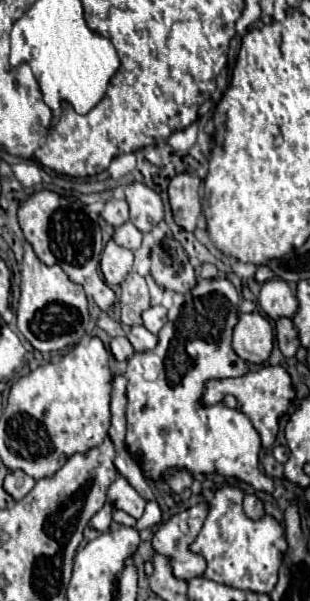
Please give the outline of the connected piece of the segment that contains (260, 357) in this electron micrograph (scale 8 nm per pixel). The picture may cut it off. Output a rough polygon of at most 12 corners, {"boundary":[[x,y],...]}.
{"boundary":[[259,312],[239,314],[233,350],[263,364],[273,328]]}

